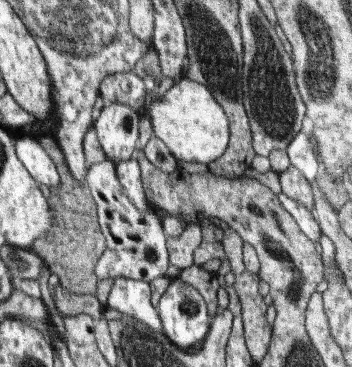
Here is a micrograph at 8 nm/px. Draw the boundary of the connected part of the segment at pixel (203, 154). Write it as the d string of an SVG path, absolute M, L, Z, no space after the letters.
M183 77L163 94L163 98L156 97L149 104L148 117L151 119L154 135L160 138L170 150L170 153L179 161L199 162L209 164L223 156L231 140L231 128L228 115L223 105L217 102L215 96L204 84Z

